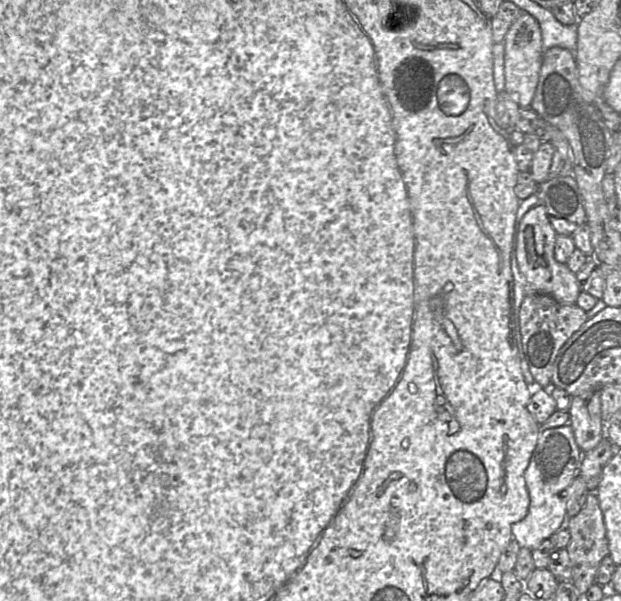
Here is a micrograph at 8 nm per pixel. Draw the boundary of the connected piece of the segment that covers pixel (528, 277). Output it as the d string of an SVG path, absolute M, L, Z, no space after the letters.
M538 204L529 209L523 216L517 237L517 263L525 277L525 296L533 293L542 293L552 296L564 305L577 302L581 291L579 282L565 263L558 262L554 257L554 248L557 233L551 225L543 204Z

